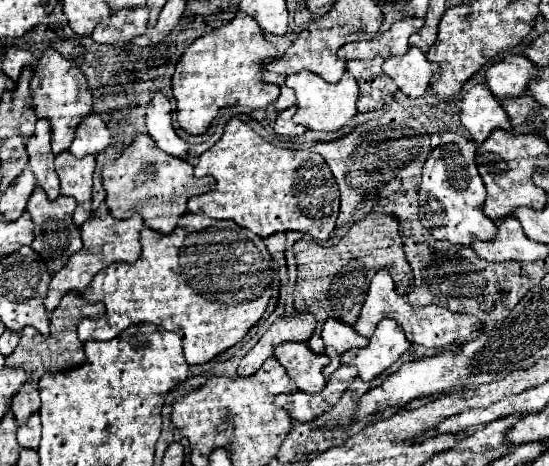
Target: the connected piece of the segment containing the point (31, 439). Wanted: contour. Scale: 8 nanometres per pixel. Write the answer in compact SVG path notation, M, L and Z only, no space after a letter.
M35 412L27 420L27 424L21 424L17 428L17 440L19 440L21 448L33 448L33 450L37 450L39 438L41 438L41 422L39 422L39 414Z

